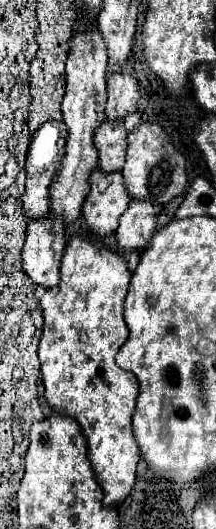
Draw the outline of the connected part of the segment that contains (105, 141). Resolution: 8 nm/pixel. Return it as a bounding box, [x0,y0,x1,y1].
[94,120,126,172]

